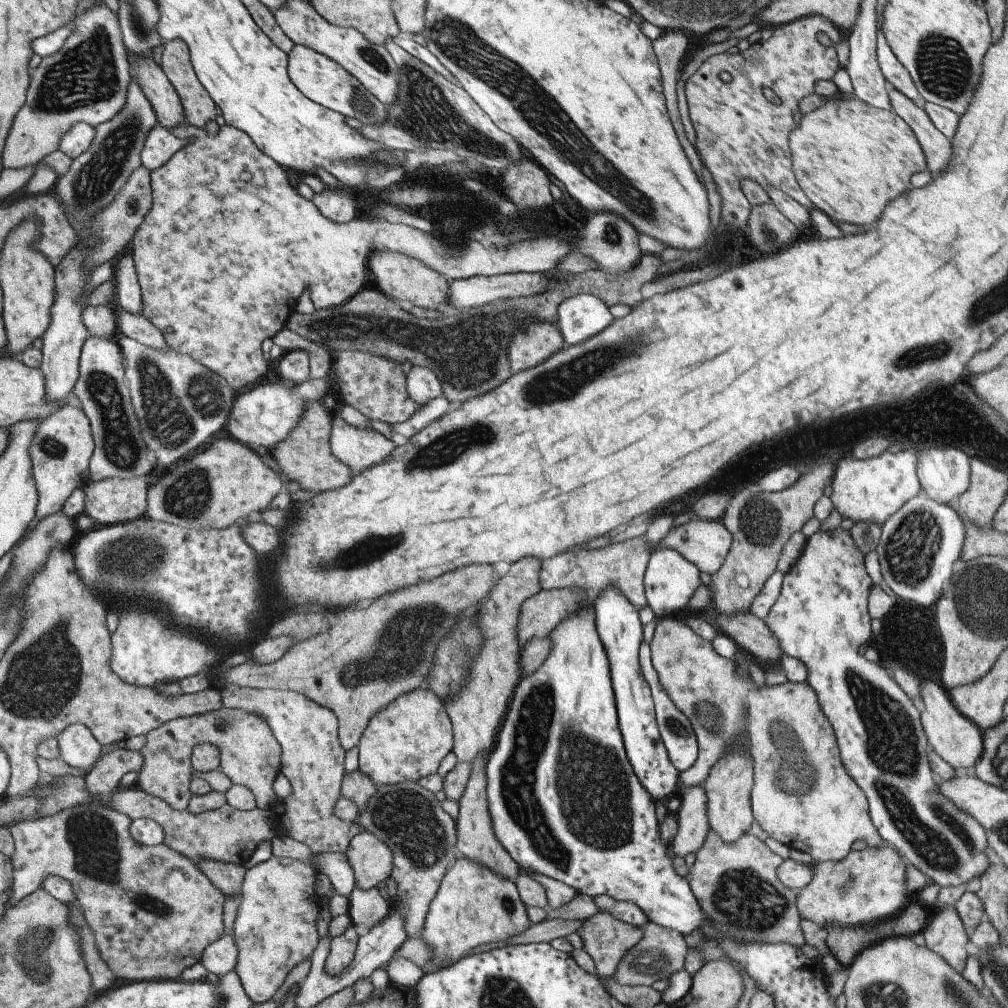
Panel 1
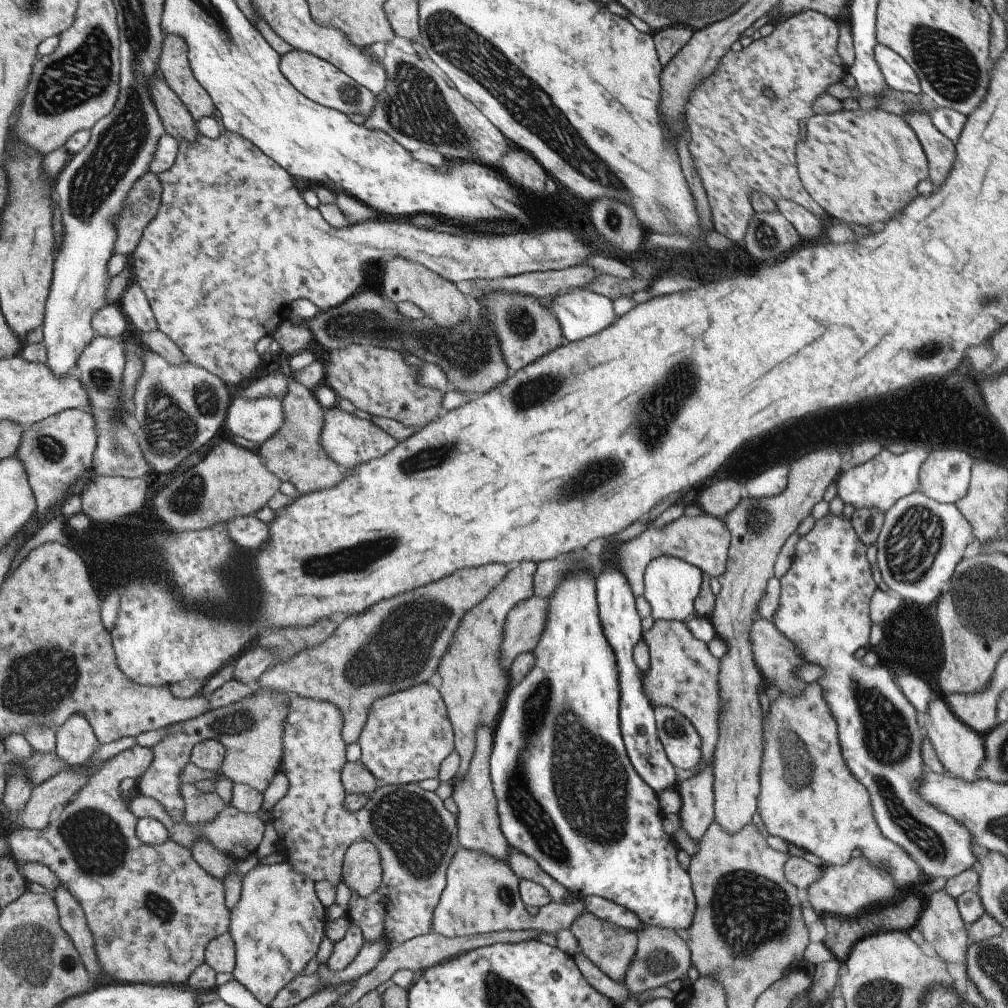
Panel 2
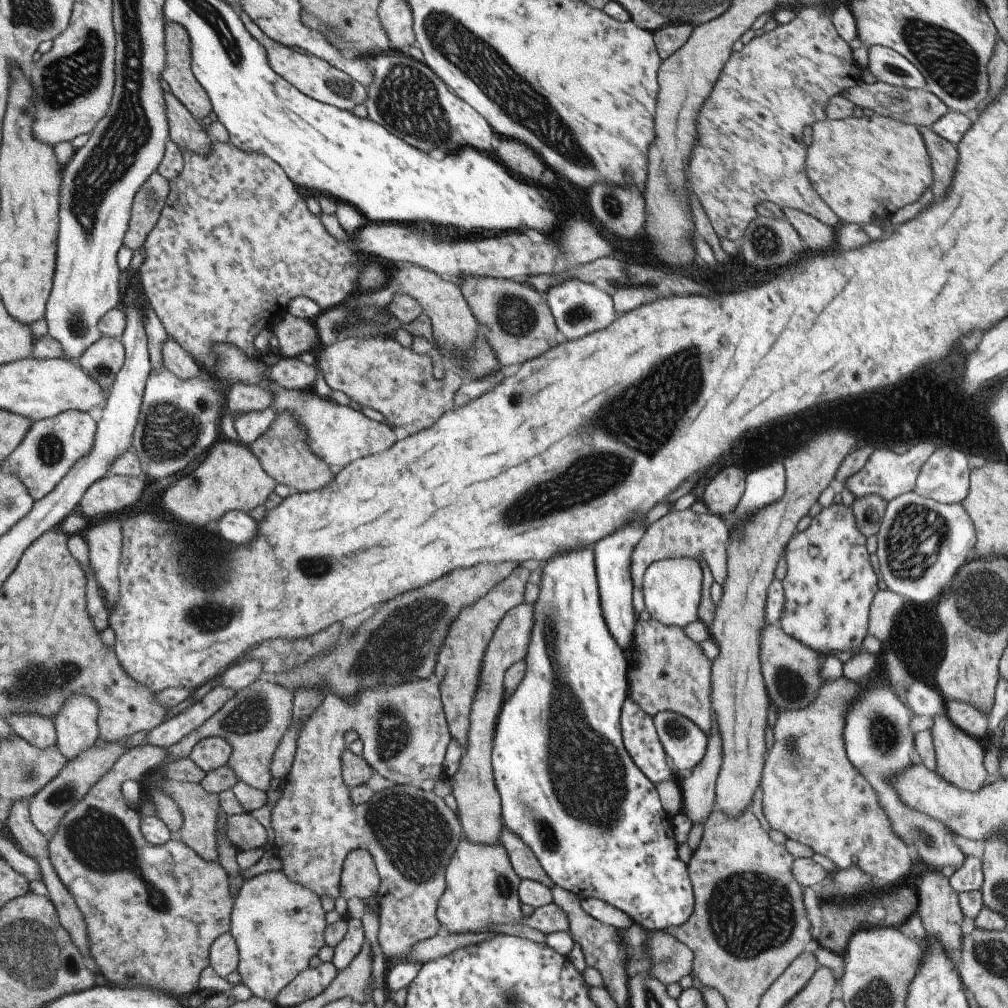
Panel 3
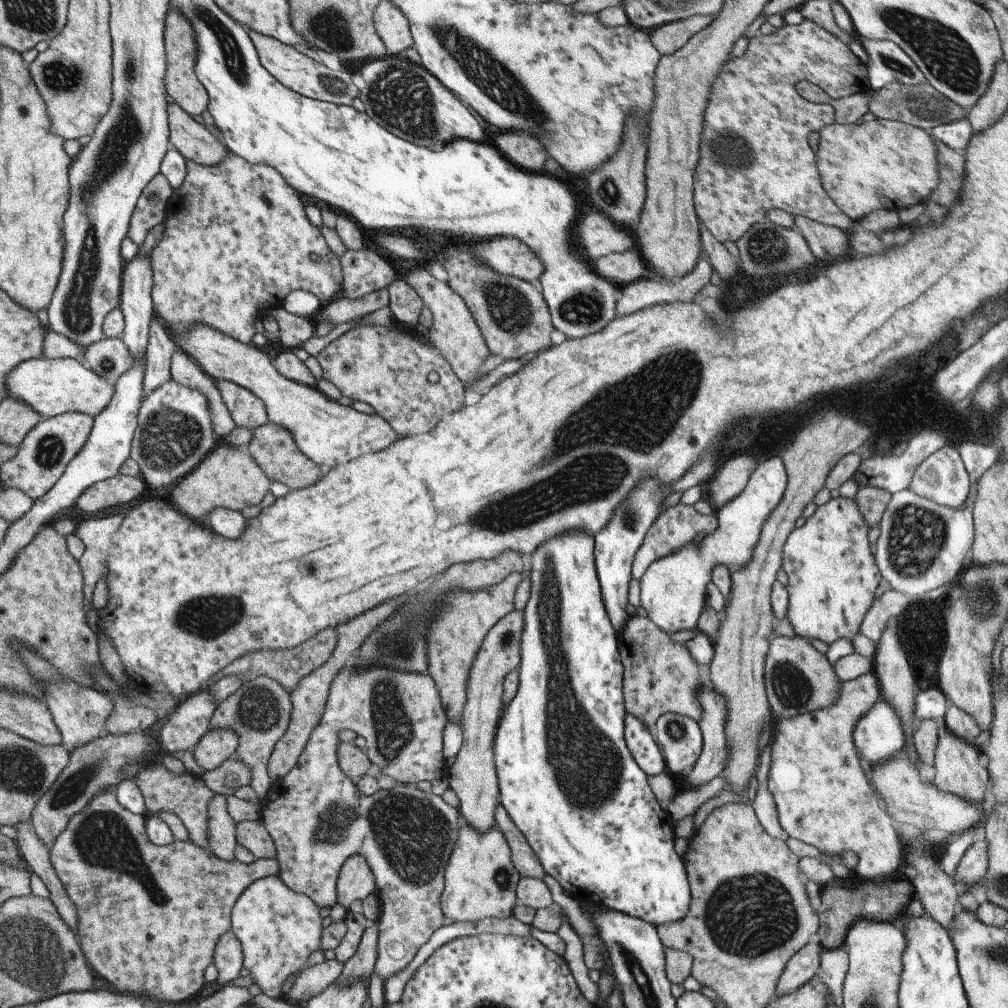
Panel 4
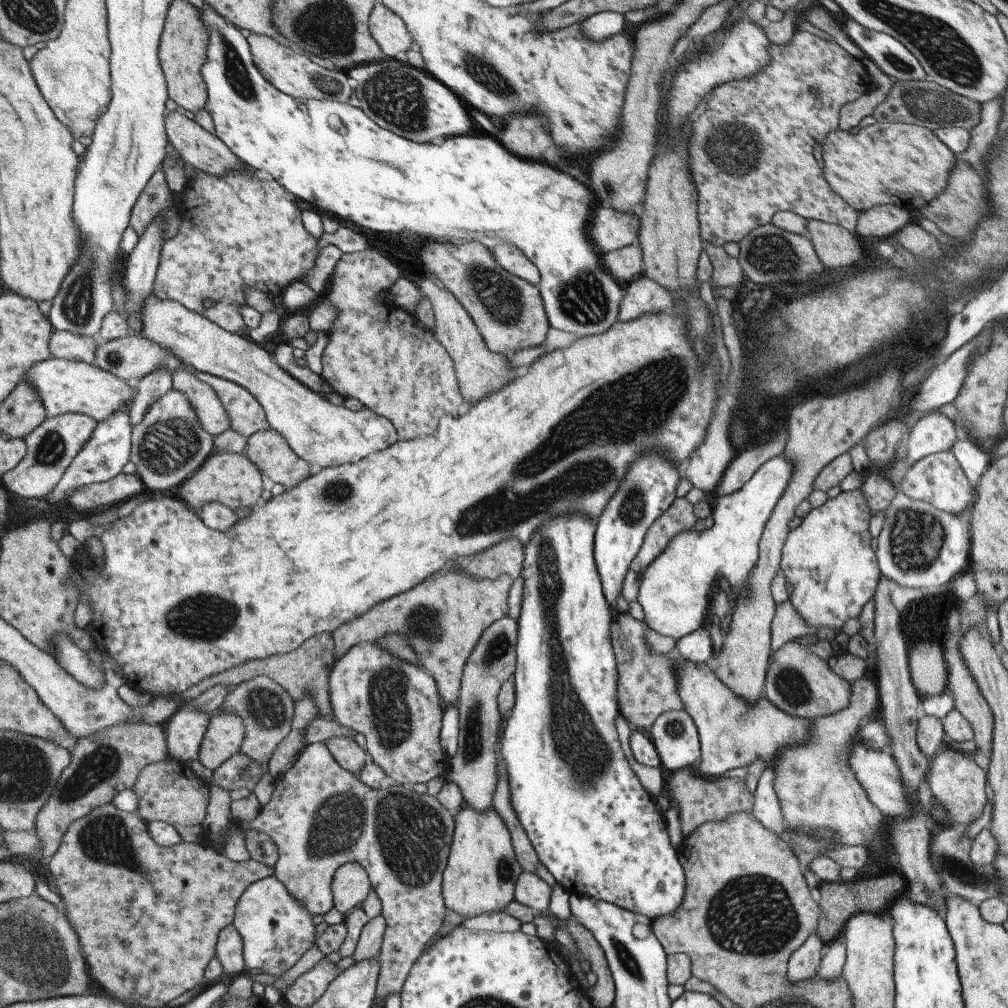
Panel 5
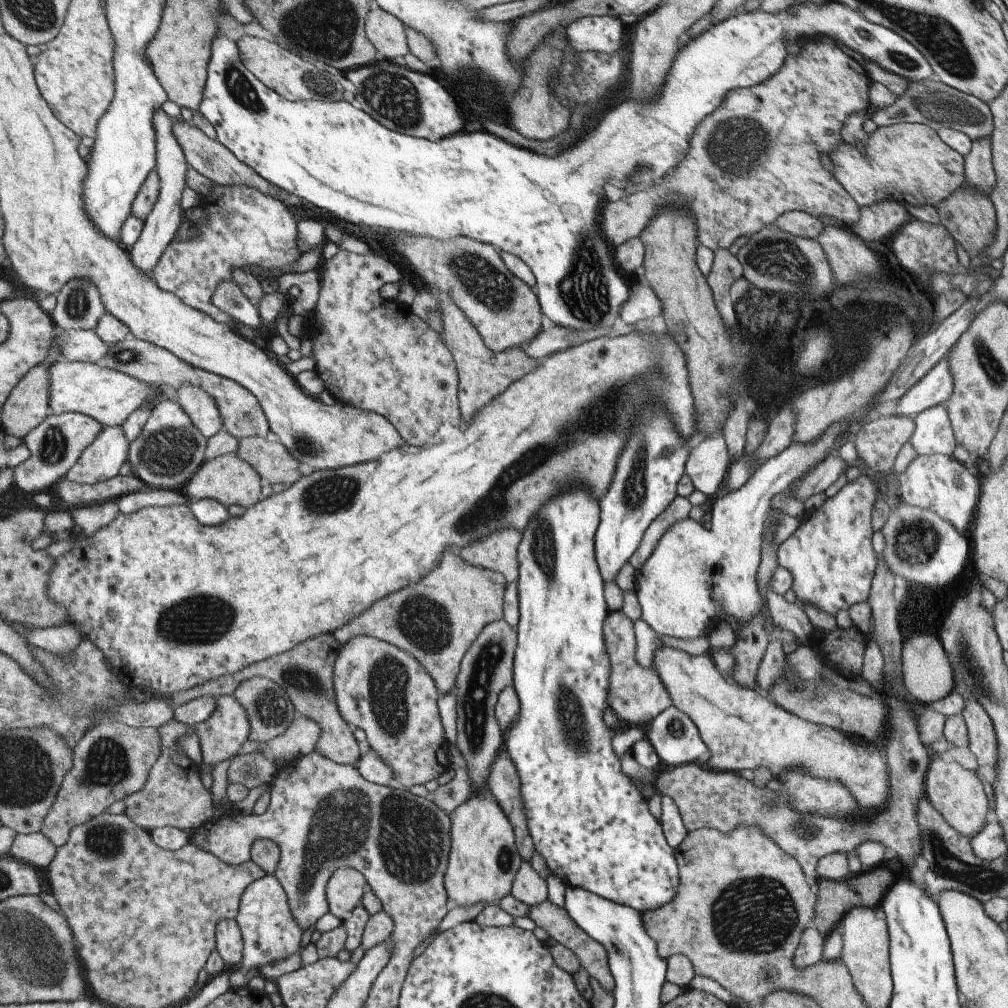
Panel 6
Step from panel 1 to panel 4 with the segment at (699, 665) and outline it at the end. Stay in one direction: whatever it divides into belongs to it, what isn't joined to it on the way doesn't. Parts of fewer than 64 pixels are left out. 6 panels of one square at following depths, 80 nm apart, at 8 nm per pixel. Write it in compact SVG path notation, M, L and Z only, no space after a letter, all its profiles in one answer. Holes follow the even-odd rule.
M632 613L616 634L623 672L623 706L645 727L663 713L677 713L697 720L700 704L696 692L703 684L706 671L690 656L683 643L674 643L651 620ZM873 672L842 681L838 699L830 706L796 717L777 718L770 746L770 767L766 780L772 794L780 827L791 838L815 846L821 852L840 857L843 851L853 851L858 861L853 871L865 880L879 882L888 877L902 860L903 846L891 824L884 804L872 789L861 770L852 739L855 723L880 698Z

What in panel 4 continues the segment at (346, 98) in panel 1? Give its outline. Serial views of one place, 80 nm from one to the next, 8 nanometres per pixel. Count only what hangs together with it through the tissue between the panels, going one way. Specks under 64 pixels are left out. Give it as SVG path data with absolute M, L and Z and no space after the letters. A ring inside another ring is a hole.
M247 27L245 29L254 44L259 62L263 65L263 68L285 88L304 97L345 106L350 106L353 98L358 96L358 89L351 82L350 72L347 69L332 71L301 52L297 52L291 45L283 44L274 38L253 32Z

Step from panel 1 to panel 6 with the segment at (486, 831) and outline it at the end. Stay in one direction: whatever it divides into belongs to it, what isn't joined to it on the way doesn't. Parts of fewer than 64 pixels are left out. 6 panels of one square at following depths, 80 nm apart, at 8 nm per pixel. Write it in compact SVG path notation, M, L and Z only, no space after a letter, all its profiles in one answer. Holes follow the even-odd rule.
M503 620L487 623L463 653L452 693L456 702L456 744L469 768L472 792L486 786L491 763L503 746L503 734L494 717L498 694L512 686L516 632Z

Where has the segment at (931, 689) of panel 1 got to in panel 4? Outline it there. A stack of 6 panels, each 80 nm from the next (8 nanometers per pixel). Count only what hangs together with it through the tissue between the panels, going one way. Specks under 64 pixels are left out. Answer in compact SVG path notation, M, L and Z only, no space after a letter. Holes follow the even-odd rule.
M942 720L935 721L938 728L938 739L934 750L934 776L931 785L944 793L966 798L967 801L985 801L987 791L988 772L985 767L979 765L977 758L981 749L959 740L947 730Z

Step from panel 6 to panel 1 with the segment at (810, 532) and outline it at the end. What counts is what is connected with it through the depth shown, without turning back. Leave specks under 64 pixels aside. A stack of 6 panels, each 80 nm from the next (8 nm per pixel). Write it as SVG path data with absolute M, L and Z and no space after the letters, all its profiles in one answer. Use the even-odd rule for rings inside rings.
M839 526L811 534L805 539L794 565L782 575L779 596L763 620L784 654L800 660L807 667L805 682L815 691L818 705L832 726L844 769L866 796L868 815L879 836L896 851L904 864L912 864L941 887L978 878L989 864L983 854L987 847L983 827L938 793L936 778L926 757L929 744L919 713L888 669L857 653L858 646L868 646L872 639L867 610L872 582L864 567L864 554L857 548L850 532Z

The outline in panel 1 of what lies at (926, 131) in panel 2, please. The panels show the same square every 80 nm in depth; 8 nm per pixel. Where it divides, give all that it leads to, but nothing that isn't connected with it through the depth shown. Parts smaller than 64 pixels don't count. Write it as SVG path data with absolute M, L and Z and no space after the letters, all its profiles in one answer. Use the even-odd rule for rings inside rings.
M886 83L885 94L889 98L891 112L899 116L915 135L926 160L926 170L930 176L937 176L943 170L943 166L947 166L947 160L951 158L949 139L933 126L922 108L913 104L899 91L889 88Z

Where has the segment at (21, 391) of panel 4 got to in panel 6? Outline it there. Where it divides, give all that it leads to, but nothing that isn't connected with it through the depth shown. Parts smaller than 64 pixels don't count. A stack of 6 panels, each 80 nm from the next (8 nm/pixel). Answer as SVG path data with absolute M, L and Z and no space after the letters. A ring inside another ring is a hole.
M63 358L55 360L48 368L48 391L49 412L78 412L90 416L103 427L120 427L145 400L150 400L154 407L166 398L173 398L172 393L166 389L163 393L156 392L150 383L110 368L100 367L98 363L69 362Z

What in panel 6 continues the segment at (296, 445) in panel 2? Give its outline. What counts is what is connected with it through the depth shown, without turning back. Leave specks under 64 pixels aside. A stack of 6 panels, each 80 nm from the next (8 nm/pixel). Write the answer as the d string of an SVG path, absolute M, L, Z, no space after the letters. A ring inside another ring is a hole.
M273 434L243 437L237 441L233 453L251 465L261 480L267 480L270 485L278 482L290 485L301 476L297 471L298 462Z

